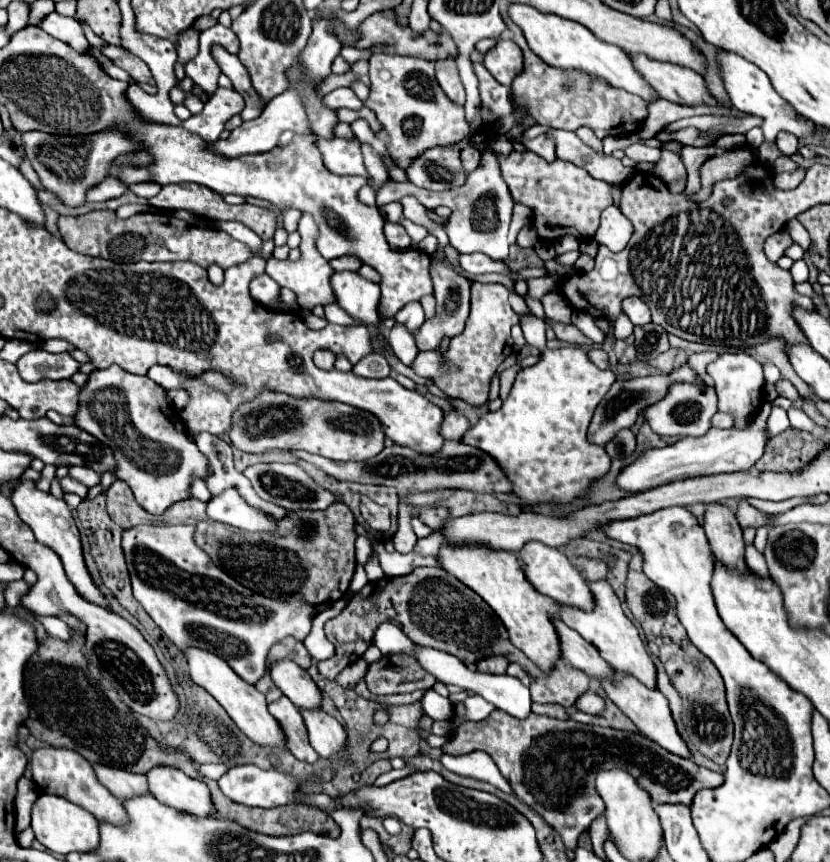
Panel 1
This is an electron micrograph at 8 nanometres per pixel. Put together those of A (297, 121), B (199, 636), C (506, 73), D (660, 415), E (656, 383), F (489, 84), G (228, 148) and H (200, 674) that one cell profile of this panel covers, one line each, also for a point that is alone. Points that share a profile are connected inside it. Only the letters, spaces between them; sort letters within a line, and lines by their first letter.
A G
B
C
D
E
F
H

